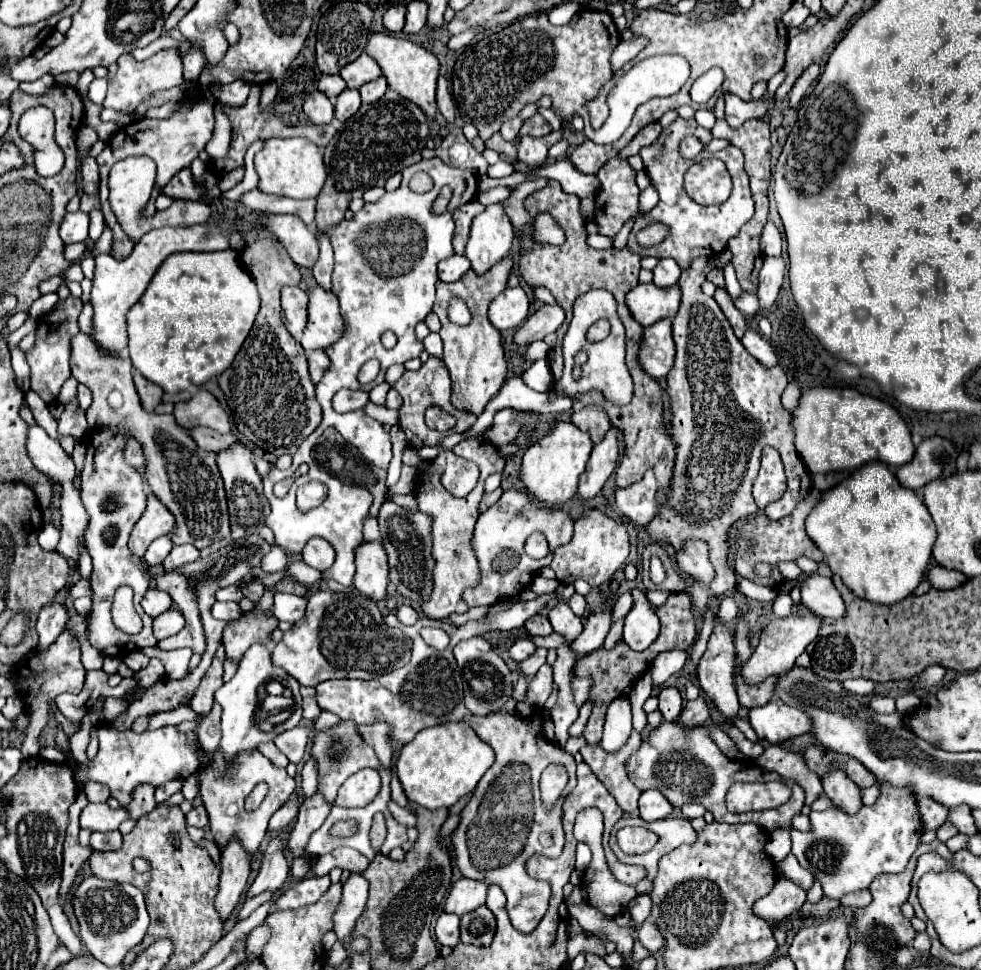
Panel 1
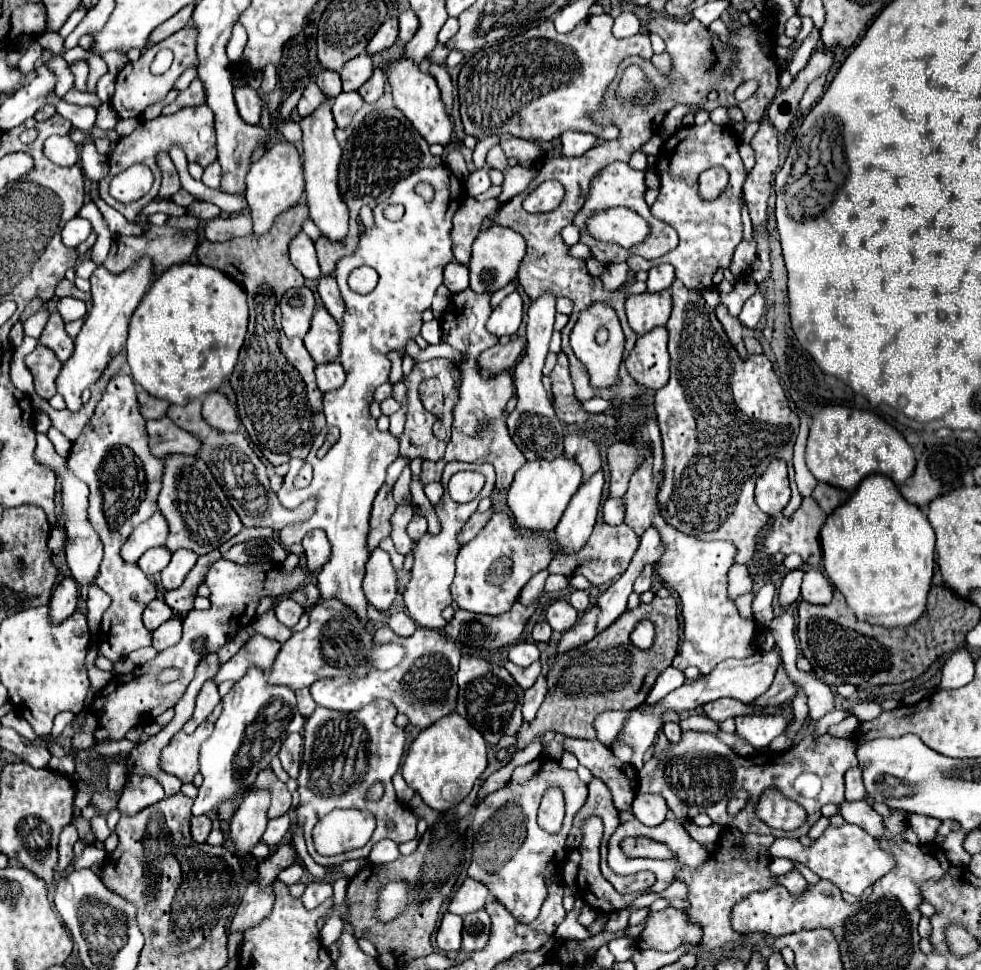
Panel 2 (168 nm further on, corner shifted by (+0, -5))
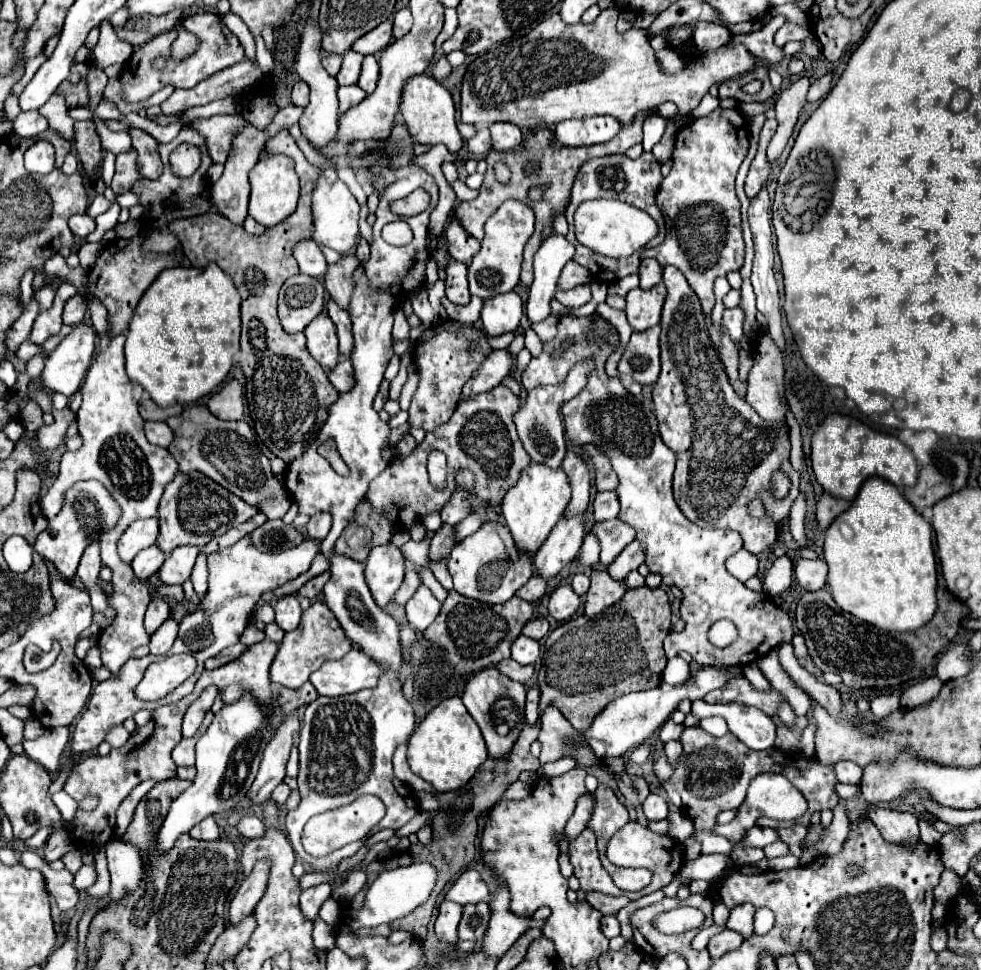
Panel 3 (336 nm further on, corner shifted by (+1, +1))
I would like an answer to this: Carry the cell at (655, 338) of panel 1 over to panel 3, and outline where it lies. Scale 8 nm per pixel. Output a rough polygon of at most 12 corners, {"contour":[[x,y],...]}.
{"contour":[[661,327],[633,333],[617,365],[621,375],[653,385],[661,371]]}

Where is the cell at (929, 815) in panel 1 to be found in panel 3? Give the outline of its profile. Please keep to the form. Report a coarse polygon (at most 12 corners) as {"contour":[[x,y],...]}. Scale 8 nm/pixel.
{"contour":[[925,819],[919,821],[921,841],[927,845],[939,845],[941,833]]}

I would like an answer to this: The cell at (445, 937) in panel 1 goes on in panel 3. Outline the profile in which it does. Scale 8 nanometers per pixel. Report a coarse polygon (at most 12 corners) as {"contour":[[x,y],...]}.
{"contour":[[453,901],[439,905],[435,933],[439,941],[457,943],[463,907]]}

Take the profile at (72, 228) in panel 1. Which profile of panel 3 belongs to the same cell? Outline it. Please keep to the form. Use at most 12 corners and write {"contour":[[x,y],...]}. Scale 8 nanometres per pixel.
{"contour":[[89,215],[69,219],[73,235],[87,237],[95,231],[95,219]]}

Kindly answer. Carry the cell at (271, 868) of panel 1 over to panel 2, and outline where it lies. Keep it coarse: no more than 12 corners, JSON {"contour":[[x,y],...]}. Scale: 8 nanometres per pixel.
{"contour":[[258,877],[236,909],[230,931],[260,923],[274,905],[272,883],[262,891]]}

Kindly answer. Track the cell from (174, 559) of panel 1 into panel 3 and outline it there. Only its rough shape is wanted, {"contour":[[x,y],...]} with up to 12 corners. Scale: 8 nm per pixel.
{"contour":[[175,549],[159,569],[165,585],[189,579],[199,549]]}

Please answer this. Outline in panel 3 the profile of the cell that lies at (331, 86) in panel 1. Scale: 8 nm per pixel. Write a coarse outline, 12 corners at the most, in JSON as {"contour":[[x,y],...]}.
{"contour":[[325,55],[323,67],[329,75],[339,73],[341,55]]}

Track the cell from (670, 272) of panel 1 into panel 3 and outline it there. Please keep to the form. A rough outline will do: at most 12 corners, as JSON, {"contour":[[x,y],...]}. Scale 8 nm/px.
{"contour":[[643,259],[639,265],[641,289],[651,289],[663,277],[655,259]]}

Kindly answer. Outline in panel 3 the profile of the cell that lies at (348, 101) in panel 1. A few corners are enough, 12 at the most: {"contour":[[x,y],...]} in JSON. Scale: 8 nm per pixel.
{"contour":[[339,87],[339,113],[359,105],[367,93],[359,87]]}

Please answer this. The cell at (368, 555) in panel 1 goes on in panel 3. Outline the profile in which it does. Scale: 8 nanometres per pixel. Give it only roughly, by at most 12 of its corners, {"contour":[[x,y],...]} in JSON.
{"contour":[[393,543],[371,549],[365,579],[379,607],[403,583],[403,555]]}

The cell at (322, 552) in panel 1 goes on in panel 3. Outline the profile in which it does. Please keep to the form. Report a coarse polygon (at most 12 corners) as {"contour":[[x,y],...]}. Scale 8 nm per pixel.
{"contour":[[317,513],[307,525],[307,537],[323,541],[333,517]]}

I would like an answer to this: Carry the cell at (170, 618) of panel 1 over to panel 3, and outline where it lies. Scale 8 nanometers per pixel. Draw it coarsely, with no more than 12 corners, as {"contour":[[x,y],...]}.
{"contour":[[167,619],[149,641],[151,655],[165,655],[179,625]]}

